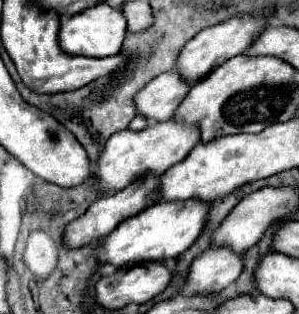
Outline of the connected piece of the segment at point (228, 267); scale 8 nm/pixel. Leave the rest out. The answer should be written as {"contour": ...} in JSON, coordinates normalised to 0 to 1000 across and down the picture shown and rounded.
{"contour":[[[706,783],[632,854],[632,892],[612,930],[739,930],[813,866],[813,809],[753,783]]]}

